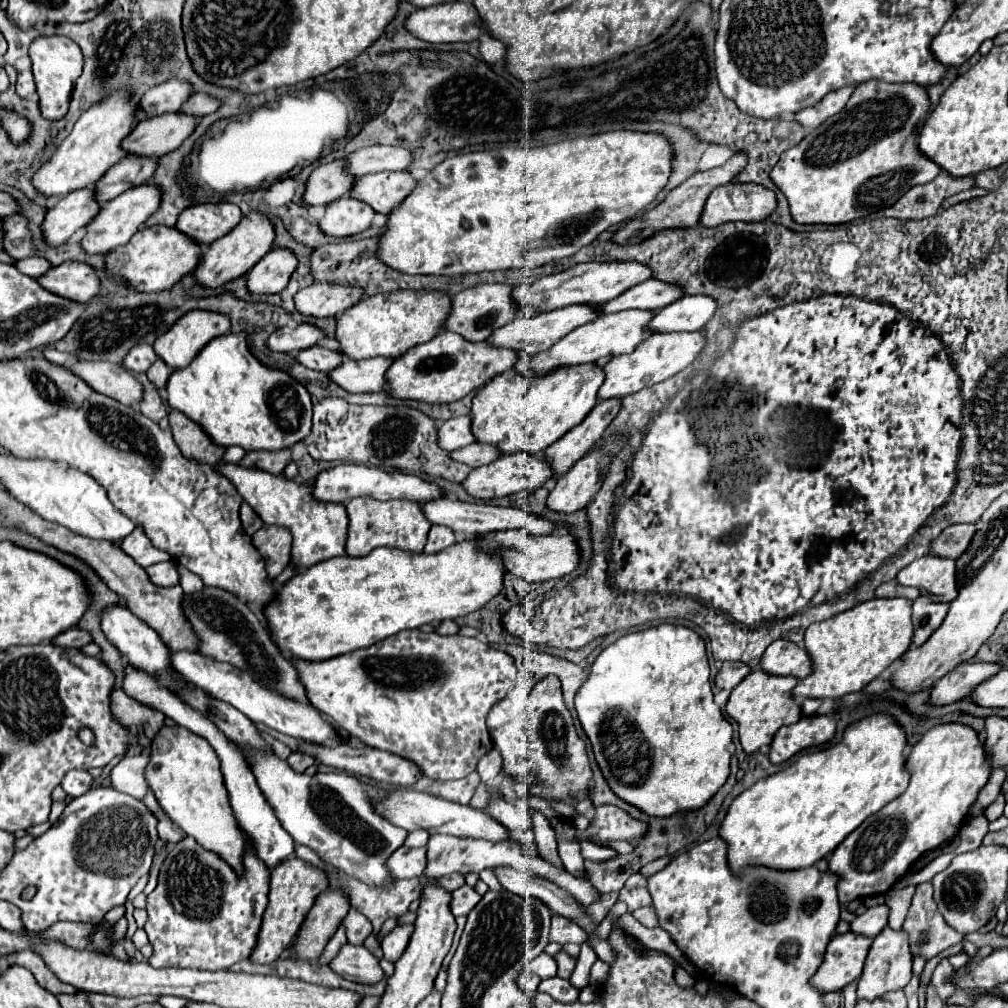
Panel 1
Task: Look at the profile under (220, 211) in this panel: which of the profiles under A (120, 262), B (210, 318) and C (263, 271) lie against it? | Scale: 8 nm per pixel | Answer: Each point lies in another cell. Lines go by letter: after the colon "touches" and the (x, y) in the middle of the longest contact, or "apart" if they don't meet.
A: touches (189, 235)
B: apart
C: apart

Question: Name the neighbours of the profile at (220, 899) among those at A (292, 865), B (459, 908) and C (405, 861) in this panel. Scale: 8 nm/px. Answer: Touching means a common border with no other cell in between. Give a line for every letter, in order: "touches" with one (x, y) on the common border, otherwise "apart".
A: touches (263, 913)
B: apart
C: apart

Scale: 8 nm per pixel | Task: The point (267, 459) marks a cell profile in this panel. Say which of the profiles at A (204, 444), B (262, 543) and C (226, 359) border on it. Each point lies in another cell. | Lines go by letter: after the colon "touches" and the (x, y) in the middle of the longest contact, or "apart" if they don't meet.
A: apart
B: apart
C: touches (269, 450)

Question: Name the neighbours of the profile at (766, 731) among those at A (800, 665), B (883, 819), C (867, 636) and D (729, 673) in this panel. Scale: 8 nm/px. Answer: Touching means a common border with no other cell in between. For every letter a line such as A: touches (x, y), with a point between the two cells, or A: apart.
A: touches (778, 675)
B: apart
C: touches (792, 696)
D: touches (742, 680)

